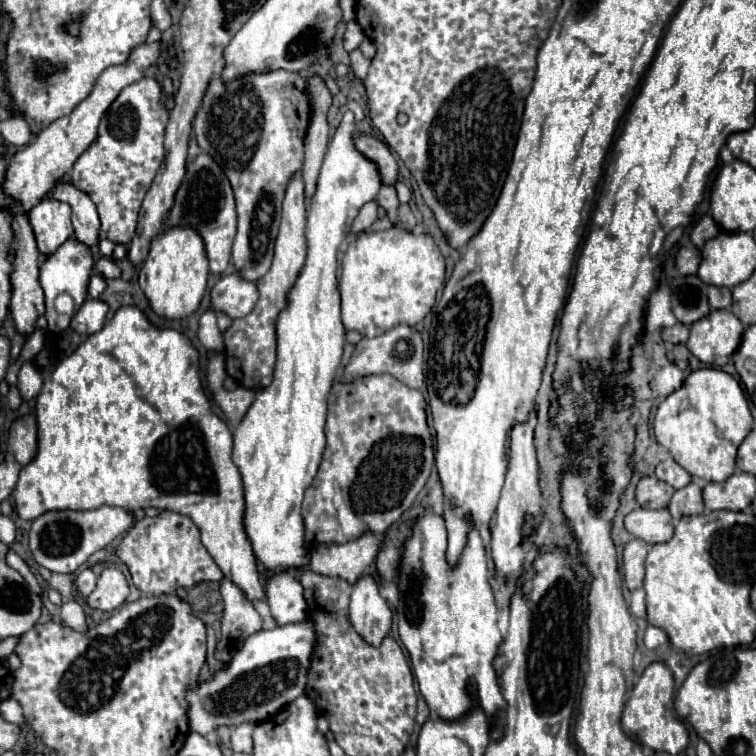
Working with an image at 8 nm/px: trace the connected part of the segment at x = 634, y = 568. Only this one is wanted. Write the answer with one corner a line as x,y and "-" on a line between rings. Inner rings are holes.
632,539
624,547
622,567
624,567
624,583
630,591
640,589
644,581
644,561
648,555
648,545
640,539

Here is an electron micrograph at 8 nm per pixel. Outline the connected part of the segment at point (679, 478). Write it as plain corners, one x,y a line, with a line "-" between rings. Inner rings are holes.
666,459
662,463
658,463
656,467
656,477
668,485
672,485
674,489
682,489
684,485
690,483
690,475
688,471
684,471
680,465
676,465
674,459

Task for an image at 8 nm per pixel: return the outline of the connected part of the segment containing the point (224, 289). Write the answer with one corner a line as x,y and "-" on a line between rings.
238,273
222,277
212,287
212,307
214,311
224,311
232,319
246,317
258,301
256,283
242,279

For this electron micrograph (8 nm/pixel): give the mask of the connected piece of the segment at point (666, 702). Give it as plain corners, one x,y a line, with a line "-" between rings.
652,663
642,673
638,685
632,689
632,695
622,713
622,729
624,733
640,743
650,747
652,751
666,751
666,753
682,753
688,747
688,731
682,719
674,713
674,679
672,671
664,663

